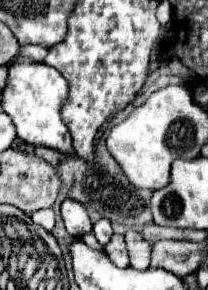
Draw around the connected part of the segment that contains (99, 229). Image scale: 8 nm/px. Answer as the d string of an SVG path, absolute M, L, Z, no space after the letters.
M100 219L96 225L94 225L94 233L96 233L96 239L100 245L106 245L112 237L112 227L110 227L110 221L108 219Z

